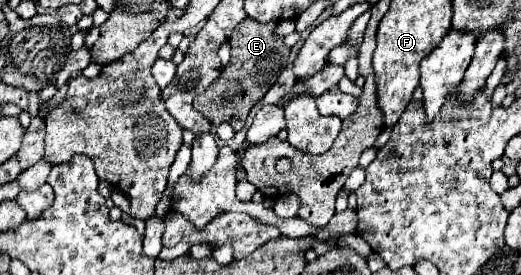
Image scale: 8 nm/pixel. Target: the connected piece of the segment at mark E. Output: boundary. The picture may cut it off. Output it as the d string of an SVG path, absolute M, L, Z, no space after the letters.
M249 17L233 29L229 43L233 47L231 61L225 65L221 77L205 93L195 97L195 109L203 113L213 125L227 121L235 131L241 131L251 107L265 97L279 73L287 67L291 49L283 43L283 37L275 33L275 23L257 23Z

